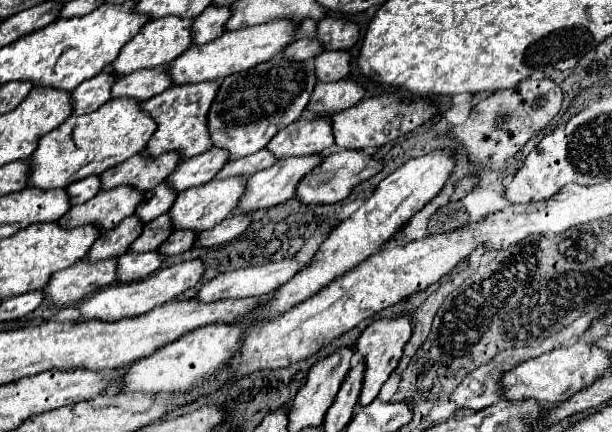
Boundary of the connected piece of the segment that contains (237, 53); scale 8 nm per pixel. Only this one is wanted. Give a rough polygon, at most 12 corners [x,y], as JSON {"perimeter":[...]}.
{"perimeter":[[296,20],[224,30],[170,64],[174,84],[226,78],[268,62]]}

